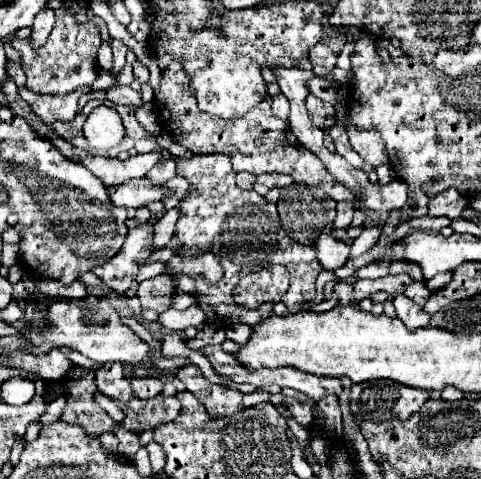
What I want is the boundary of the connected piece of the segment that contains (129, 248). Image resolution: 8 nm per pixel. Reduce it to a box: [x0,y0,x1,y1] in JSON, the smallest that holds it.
[91,223,155,293]

